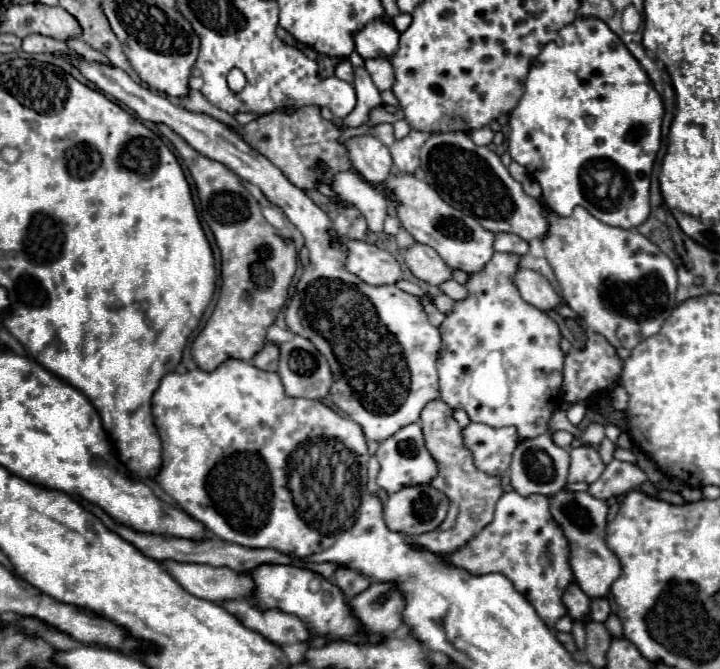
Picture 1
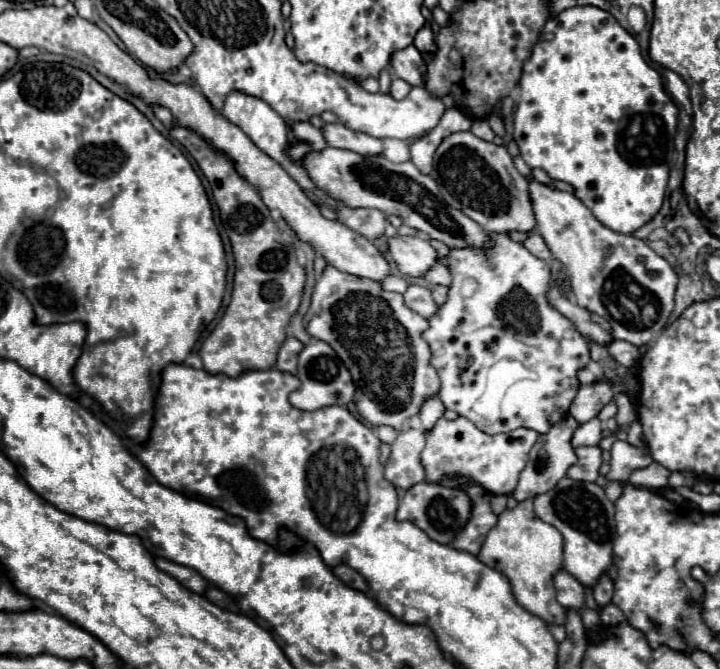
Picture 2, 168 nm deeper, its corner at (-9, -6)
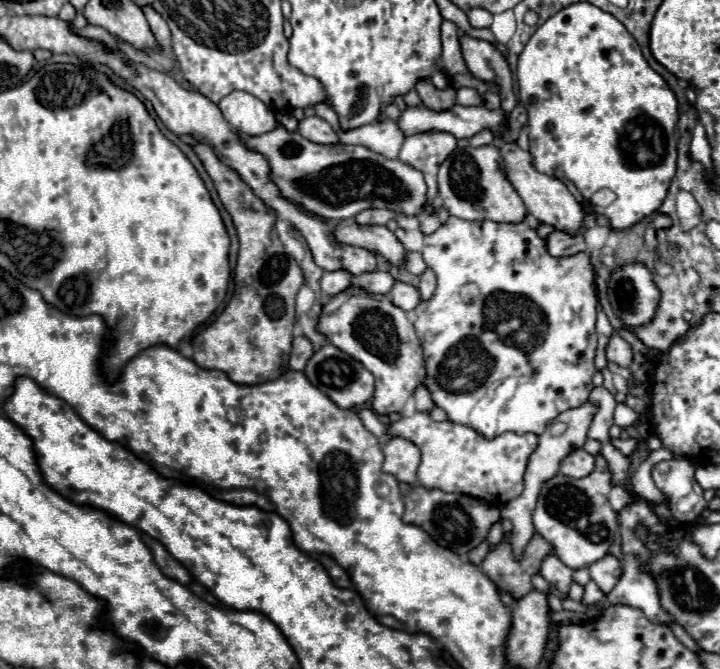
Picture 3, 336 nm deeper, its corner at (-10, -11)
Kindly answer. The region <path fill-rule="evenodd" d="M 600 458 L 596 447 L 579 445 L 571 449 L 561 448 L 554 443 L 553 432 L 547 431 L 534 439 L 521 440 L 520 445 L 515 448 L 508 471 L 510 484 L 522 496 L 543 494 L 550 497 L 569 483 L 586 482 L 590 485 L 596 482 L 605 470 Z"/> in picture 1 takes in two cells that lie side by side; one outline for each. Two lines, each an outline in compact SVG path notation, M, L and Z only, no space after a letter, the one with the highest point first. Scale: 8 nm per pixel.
M547 431L534 439L521 440L515 448L508 475L514 491L522 496L543 494L553 496L563 490L567 484L567 476L570 466L569 449L561 448L554 443L553 432Z
M579 445L571 447L570 466L567 476L568 483L596 482L605 470L604 462L600 459L598 449L591 446Z

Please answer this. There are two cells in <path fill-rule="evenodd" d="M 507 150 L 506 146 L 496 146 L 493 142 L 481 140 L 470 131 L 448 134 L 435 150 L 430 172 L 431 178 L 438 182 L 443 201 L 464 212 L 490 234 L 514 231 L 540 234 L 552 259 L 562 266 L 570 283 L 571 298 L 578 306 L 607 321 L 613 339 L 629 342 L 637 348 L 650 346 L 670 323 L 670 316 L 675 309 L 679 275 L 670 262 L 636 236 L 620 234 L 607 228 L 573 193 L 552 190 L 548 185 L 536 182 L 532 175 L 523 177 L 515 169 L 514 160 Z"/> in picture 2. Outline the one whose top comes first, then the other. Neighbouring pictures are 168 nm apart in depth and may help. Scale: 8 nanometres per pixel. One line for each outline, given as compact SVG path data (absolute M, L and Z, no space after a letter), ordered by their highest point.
M470 131L448 134L433 155L431 178L438 182L443 201L461 210L490 234L532 233L537 220L529 183L515 169L506 146L481 140Z
M532 175L526 179L529 183L529 193L533 199L533 211L537 220L534 232L542 236L551 252L552 259L557 260L562 266L564 275L570 283L571 298L584 310L607 321L613 339L629 342L637 348L650 346L670 323L670 316L675 309L679 275L671 267L670 262L636 236L620 234L607 228L573 193L552 190L548 185L536 182Z

